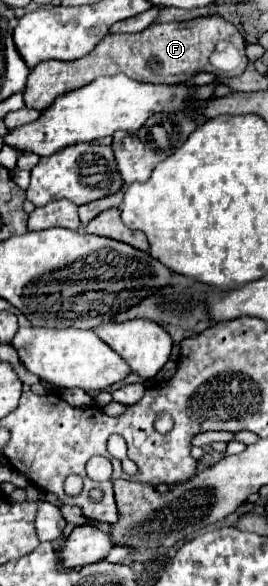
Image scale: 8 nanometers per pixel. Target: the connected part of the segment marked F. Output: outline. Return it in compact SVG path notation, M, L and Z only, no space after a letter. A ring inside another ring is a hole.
M206 16L196 18L190 22L180 24L152 24L142 32L136 34L108 34L104 36L96 48L86 54L84 58L76 62L56 62L46 60L40 62L32 72L28 74L28 82L24 88L24 102L28 108L36 108L44 112L52 106L52 102L58 96L64 96L72 90L78 90L86 84L90 84L96 76L108 76L108 74L126 74L140 82L152 82L152 84L180 84L190 78L194 78L200 72L214 72L216 76L230 78L238 76L244 70L244 64L234 72L222 72L214 68L208 58L214 52L216 44L220 40L232 40L236 42L238 50L244 54L244 38L238 32L238 28L230 22L226 22L220 16Z

